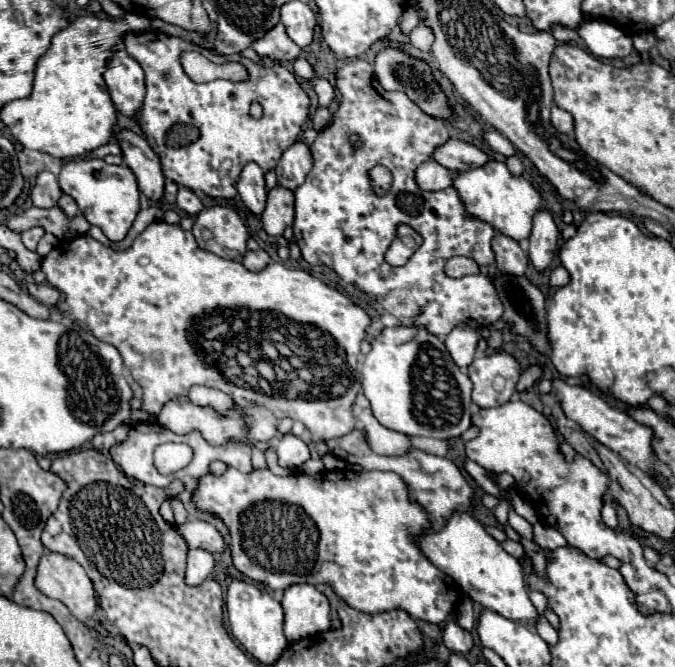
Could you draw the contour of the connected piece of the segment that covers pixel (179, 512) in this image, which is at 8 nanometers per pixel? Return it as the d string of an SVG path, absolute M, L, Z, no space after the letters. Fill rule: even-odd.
M171 498L171 508L173 508L173 514L175 514L175 524L183 524L187 520L187 510L183 506L183 502L179 498Z

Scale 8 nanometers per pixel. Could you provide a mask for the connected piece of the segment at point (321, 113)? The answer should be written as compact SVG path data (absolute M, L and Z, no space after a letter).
M319 108L319 110L313 114L313 118L311 118L311 126L319 132L319 130L323 130L323 128L327 126L329 120L331 120L331 112L329 112L327 108Z

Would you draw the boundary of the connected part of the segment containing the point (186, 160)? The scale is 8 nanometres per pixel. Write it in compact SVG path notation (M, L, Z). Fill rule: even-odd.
M149 30L149 32L131 32L131 34L127 34L127 38L125 38L125 50L127 50L127 54L133 58L133 60L137 60L139 62L139 66L143 68L143 72L145 72L145 84L147 84L147 94L145 94L145 102L143 102L143 108L141 108L141 112L139 112L139 116L137 116L137 122L141 124L141 128L143 128L143 134L145 134L145 138L147 138L147 142L149 142L149 146L155 150L155 154L159 156L159 160L161 160L161 166L163 166L163 174L167 176L167 178L171 178L175 184L181 184L181 186L185 186L185 188L191 188L191 190L196 191L200 190L201 192L205 192L207 196L210 196L214 199L232 199L235 196L235 182L237 182L237 178L239 178L239 174L241 174L241 170L243 170L243 166L245 166L245 158L247 160L251 160L251 162L255 162L255 164L259 164L265 172L269 172L273 166L277 166L277 160L281 158L281 154L291 146L291 144L295 144L295 140L299 138L299 134L301 134L301 128L303 128L303 124L305 122L309 122L309 96L305 94L305 90L301 88L301 84L295 80L295 74L291 74L287 68L283 68L281 64L273 64L271 68L263 68L263 66L259 66L259 64L255 64L255 62L251 62L249 58L243 58L241 54L233 54L233 56L213 56L209 50L205 50L205 48L201 48L201 46L193 46L193 44L189 44L189 42L185 42L185 40L181 40L181 38L175 38L175 36L167 36L167 34L163 34L163 32L159 32L159 30ZM183 50L197 50L197 52L201 52L207 60L211 60L211 62L215 62L215 64L225 64L225 62L229 62L229 60L235 60L235 62L241 62L241 64L245 64L245 68L249 70L249 80L247 82L231 82L231 80L213 80L213 82L209 82L209 84L195 84L195 82L191 82L189 80L189 76L183 72L183 68L179 66L179 54L183 52ZM253 100L257 100L259 104L261 104L263 108L263 116L259 118L259 120L255 120L255 118L251 118L249 116L249 104L253 102ZM251 118L251 148L247 148L247 132L243 130L243 140L241 140L241 130L239 130L239 122L247 122ZM185 126L191 126L191 128L187 128L187 132L185 132L185 136L199 136L193 144L185 144L185 142L181 142L181 138L183 138L183 128ZM225 160L231 160L231 170L227 172L227 174L221 174L221 164L225 162Z

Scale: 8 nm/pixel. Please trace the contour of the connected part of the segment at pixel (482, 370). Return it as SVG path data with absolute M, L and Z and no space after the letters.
M493 352L477 356L467 370L473 382L473 402L479 408L495 408L511 400L521 366L507 352Z

